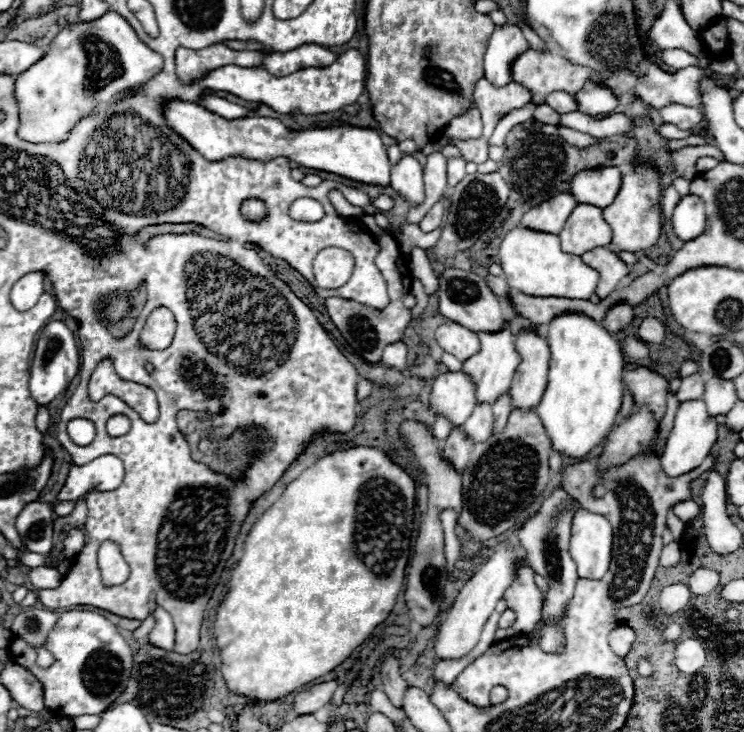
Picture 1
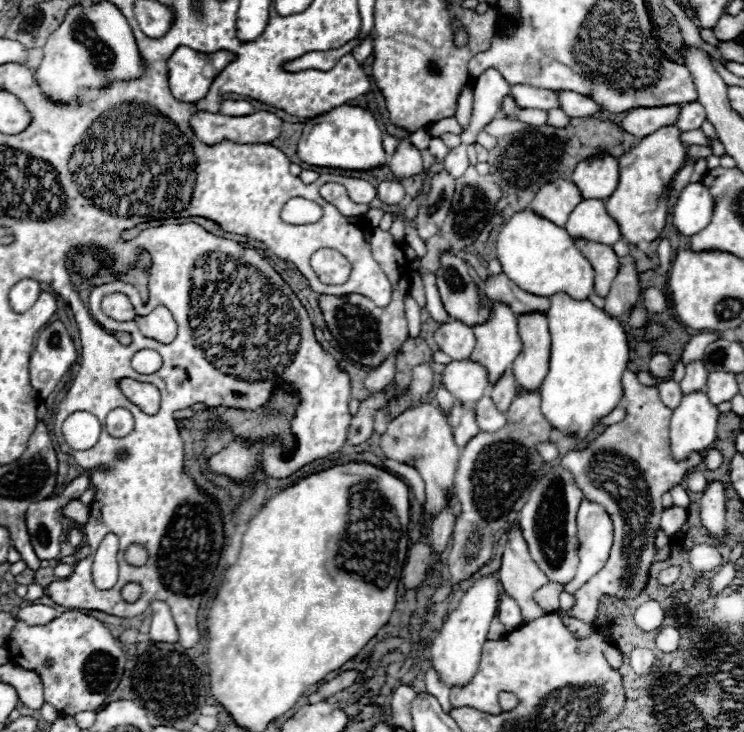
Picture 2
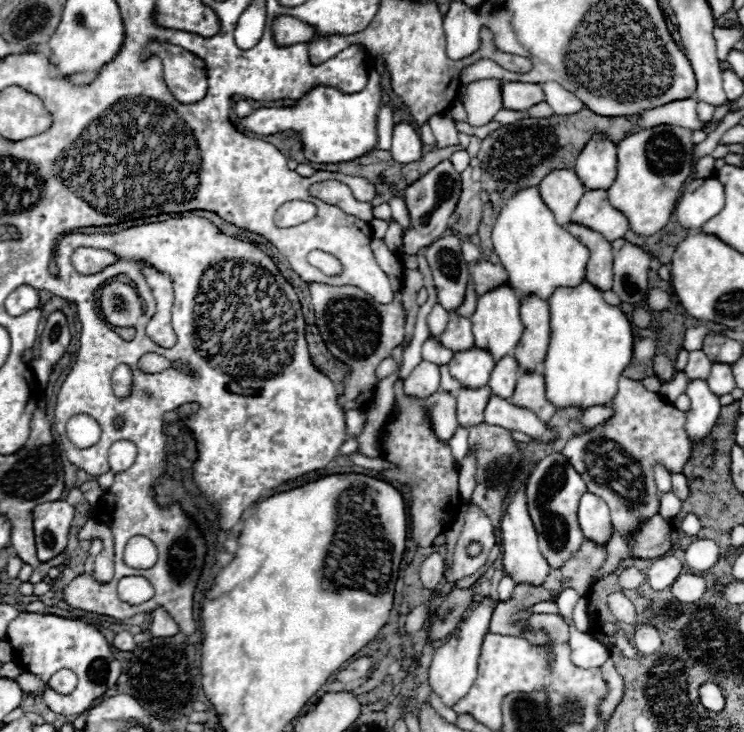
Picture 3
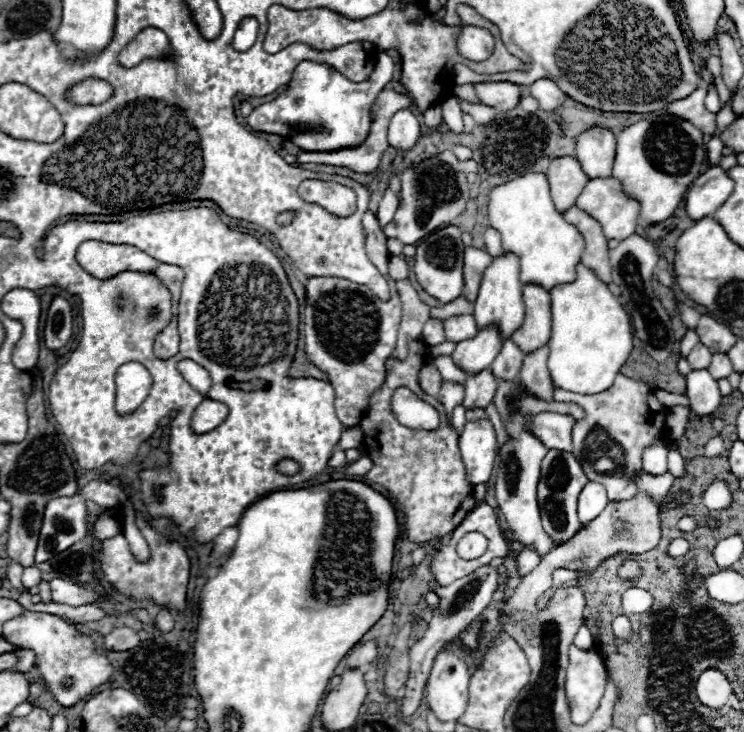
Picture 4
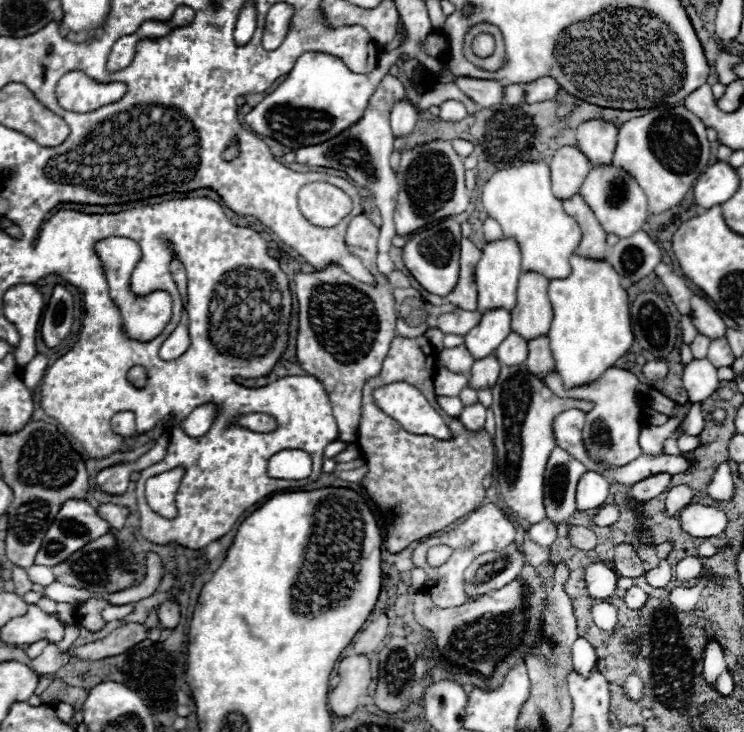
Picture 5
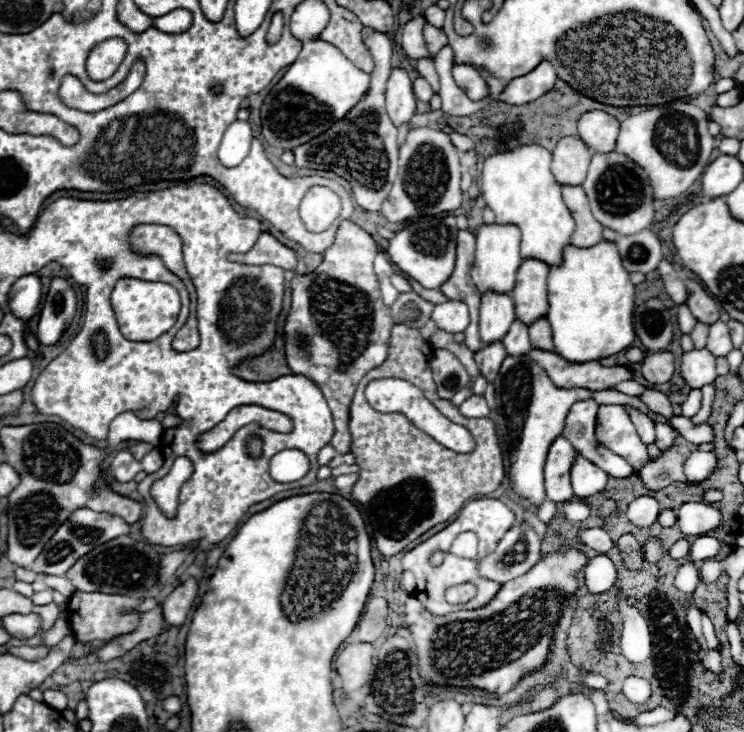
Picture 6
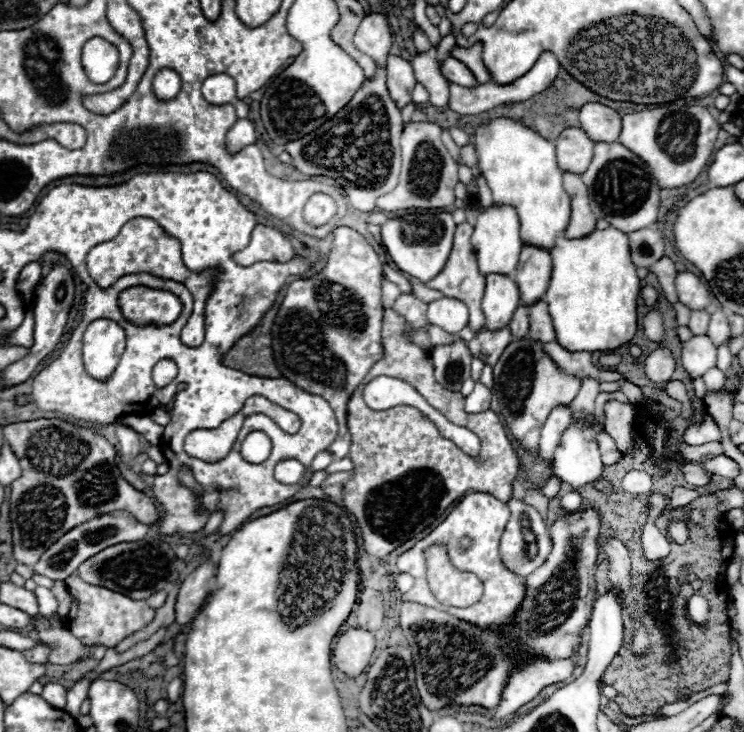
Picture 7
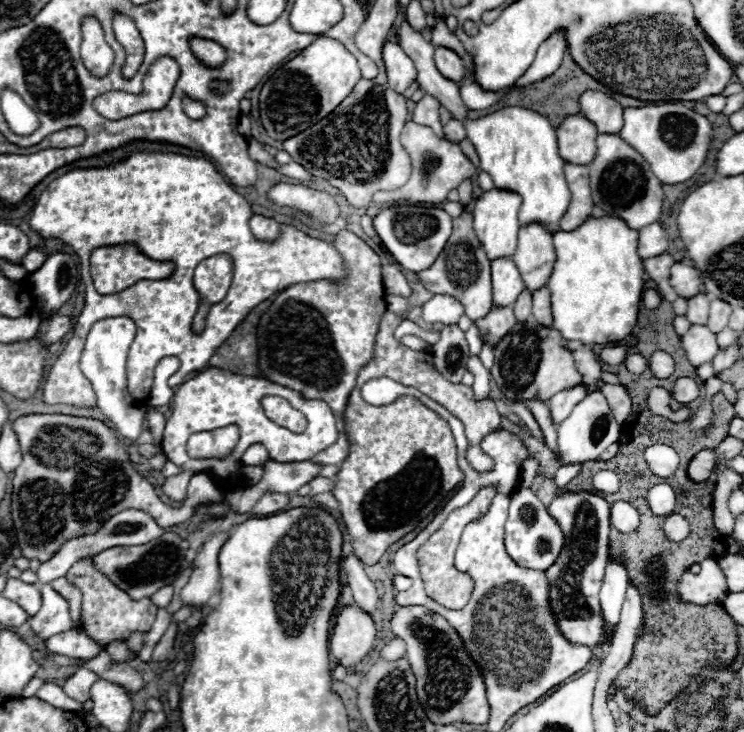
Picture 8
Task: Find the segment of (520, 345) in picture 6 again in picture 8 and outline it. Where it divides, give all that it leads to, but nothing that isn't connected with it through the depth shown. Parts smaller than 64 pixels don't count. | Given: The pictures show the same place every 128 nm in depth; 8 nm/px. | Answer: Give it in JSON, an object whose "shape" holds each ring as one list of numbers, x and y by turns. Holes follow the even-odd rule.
{"shape":[[522,290,522,294,518,296,514,308,514,316,518,322,526,322,530,318,530,308,532,308,532,294,528,290]]}

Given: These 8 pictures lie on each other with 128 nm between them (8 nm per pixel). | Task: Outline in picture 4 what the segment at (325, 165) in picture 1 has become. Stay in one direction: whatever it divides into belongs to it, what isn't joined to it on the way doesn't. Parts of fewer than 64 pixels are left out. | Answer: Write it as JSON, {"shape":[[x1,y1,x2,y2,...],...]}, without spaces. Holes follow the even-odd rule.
{"shape":[[386,52,378,54,376,68,366,82,350,82,336,70,316,64,300,62,292,74,288,90,274,102,256,106,246,118,248,126,260,132,290,138,306,152,332,152,360,146,370,132,370,110,376,96,392,80,394,62]]}

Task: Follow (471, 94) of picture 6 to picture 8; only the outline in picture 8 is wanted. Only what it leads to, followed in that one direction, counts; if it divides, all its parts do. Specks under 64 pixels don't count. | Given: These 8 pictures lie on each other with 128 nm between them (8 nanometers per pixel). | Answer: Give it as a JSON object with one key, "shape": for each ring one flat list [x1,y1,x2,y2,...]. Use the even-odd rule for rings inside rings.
{"shape":[[438,48,436,54,434,54,434,62,436,62,440,74,444,78,454,80,454,82,460,82,464,78,464,74,466,74,464,62,458,58,456,52,452,52,448,48]]}

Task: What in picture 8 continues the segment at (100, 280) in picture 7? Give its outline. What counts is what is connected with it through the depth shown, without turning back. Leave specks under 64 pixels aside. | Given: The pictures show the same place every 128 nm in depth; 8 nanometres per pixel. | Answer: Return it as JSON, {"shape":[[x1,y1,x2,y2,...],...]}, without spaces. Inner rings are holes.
{"shape":[[130,242,114,244,114,246,100,246,90,254,90,274,94,288,102,295,120,292,142,278,150,278,150,280,170,278,172,272,174,272,174,264,170,260,162,260,162,262,152,260,136,244,130,244],[226,254,212,256,198,264,194,271,193,283,201,297,201,304,194,317,192,331,201,333,209,306,222,300,228,291,233,277,233,263]]}

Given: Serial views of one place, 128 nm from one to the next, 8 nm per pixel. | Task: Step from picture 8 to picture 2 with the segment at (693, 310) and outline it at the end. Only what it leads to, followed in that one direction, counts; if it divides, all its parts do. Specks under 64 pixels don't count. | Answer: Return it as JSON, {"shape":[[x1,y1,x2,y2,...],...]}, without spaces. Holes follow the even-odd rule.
{"shape":[[694,362,694,364,686,366,686,376,680,382,682,394,704,392,706,390,706,378,708,378,708,372,706,372,706,368,704,368,702,362]]}

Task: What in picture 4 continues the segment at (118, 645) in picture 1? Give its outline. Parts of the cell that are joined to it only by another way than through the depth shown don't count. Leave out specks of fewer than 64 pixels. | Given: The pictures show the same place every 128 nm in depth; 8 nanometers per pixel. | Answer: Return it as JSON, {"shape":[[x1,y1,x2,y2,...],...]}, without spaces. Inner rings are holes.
{"shape":[[24,610,20,616,6,622,2,638,18,648,28,648,34,652,34,666,38,674,46,682,46,688,50,690,54,700,64,708,74,706,84,696,88,696,92,690,104,686,114,674,112,662,96,650,92,636,82,634,74,624,68,624,66,620,54,614],[66,676,74,680,74,686,70,690,60,688,60,680]]}

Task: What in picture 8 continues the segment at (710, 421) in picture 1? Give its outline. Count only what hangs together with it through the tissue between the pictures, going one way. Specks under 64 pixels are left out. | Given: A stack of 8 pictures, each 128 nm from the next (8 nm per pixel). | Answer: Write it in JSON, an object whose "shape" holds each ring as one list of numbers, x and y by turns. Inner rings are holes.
{"shape":[[690,326,690,330,682,336,682,346,686,350,688,362,698,368,704,362,712,362,718,354,716,334,708,330,708,326]]}

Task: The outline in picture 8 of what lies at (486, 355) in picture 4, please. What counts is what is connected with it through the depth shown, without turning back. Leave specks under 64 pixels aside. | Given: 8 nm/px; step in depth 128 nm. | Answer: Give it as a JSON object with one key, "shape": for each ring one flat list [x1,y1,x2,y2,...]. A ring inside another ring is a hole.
{"shape":[[512,258,494,260,492,262,492,302,494,302,494,308,512,306,522,290,524,290,524,282,522,282]]}

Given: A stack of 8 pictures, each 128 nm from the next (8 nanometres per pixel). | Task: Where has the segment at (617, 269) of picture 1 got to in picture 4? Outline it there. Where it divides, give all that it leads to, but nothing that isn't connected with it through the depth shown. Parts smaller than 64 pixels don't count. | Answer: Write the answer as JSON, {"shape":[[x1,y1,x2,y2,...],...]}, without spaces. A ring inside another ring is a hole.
{"shape":[[572,206,564,214,564,220,574,224,586,242,586,250,582,252,582,264,588,266,602,282,610,284,612,280,610,258,608,258,610,250,608,250,608,240,600,230,600,224,594,222,594,218,590,218,588,214,582,214,582,210,578,210,576,206]]}

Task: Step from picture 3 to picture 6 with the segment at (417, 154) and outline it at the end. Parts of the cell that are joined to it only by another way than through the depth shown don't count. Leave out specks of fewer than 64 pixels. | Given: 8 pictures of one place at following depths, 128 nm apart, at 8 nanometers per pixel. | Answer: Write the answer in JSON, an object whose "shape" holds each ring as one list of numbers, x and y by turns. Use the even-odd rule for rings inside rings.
{"shape":[[394,68,386,90,386,108,394,126,406,124,416,114,416,98,412,92,412,80,406,70]]}

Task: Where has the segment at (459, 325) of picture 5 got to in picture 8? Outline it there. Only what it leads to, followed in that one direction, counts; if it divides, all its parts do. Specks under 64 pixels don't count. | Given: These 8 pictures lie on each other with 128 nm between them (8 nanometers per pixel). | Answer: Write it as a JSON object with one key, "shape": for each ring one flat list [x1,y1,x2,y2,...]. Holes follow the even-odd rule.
{"shape":[[434,294,432,300,428,300,422,308,424,308,424,320,428,324,440,322,444,326,452,326,458,324,460,316,464,314,464,306,456,298,446,294]]}

